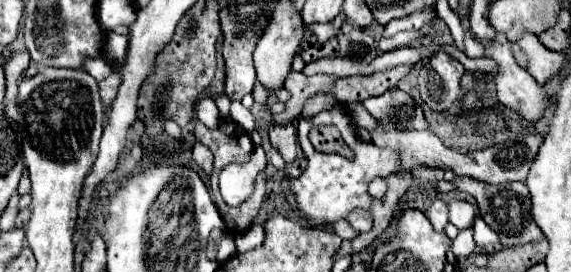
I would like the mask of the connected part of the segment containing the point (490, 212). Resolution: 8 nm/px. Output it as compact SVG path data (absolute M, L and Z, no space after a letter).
M455 175L455 179L451 183L455 185L455 189L465 191L471 197L475 197L483 221L499 235L503 247L515 247L515 245L523 245L523 243L531 243L531 241L541 241L543 239L541 229L529 217L531 199L529 199L529 191L527 191L525 183L489 185L489 183L477 181L473 177L459 177L459 175Z

